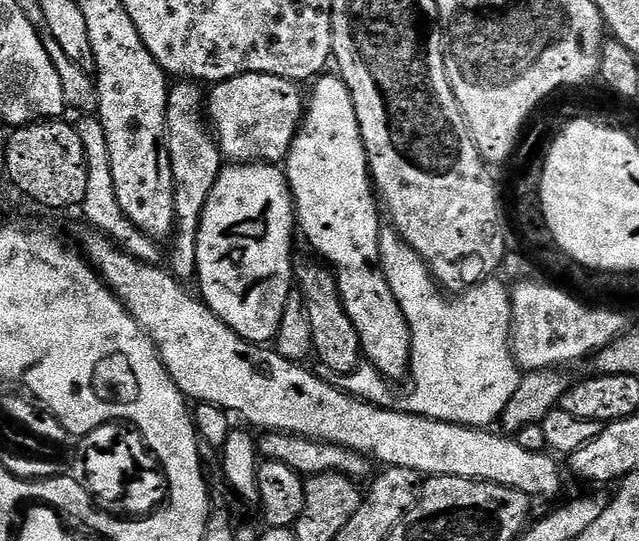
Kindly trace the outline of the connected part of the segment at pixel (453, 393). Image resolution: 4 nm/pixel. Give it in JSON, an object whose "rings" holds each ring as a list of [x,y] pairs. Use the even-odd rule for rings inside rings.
{"rings":[[[384,229],[380,232],[380,268],[384,271],[386,281],[390,285],[390,289],[394,293],[394,297],[398,301],[398,305],[402,309],[402,313],[406,317],[406,321],[410,325],[410,333],[412,334],[412,365],[410,368],[410,380],[412,379],[412,392],[405,397],[402,403],[403,410],[410,412],[411,415],[421,415],[427,419],[437,419],[443,423],[457,423],[463,427],[479,427],[488,429],[493,426],[492,422],[499,420],[503,416],[506,405],[514,397],[514,393],[518,393],[518,385],[522,378],[522,369],[516,363],[516,358],[512,355],[512,297],[509,288],[503,287],[499,283],[499,278],[493,277],[485,279],[477,287],[470,287],[467,291],[461,291],[455,297],[449,297],[442,293],[435,279],[432,277],[431,271],[422,261],[420,257],[403,239],[396,234],[395,230]]]}

